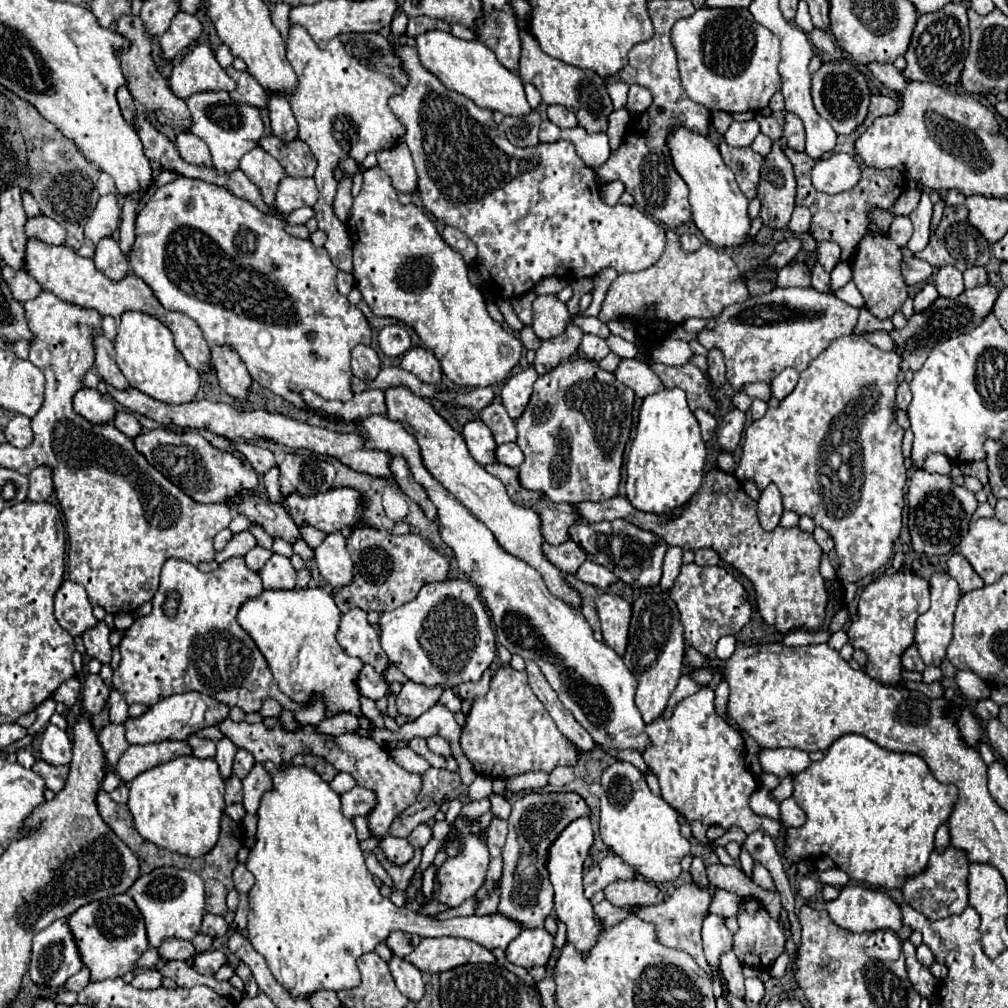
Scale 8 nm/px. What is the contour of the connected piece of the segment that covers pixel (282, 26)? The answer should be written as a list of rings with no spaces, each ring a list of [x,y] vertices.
[[[284,2],[276,4],[276,8],[274,8],[274,12],[272,12],[272,22],[274,22],[274,26],[278,28],[278,32],[282,34],[284,40],[288,40],[288,30],[290,30],[288,12],[290,12],[290,6],[284,4]]]

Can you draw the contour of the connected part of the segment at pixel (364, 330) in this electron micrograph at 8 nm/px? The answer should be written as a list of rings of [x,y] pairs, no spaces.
[[[180,176],[178,180],[160,186],[154,196],[148,200],[148,204],[142,208],[142,212],[136,218],[136,242],[132,246],[132,256],[130,256],[130,266],[134,268],[134,274],[138,278],[142,278],[156,294],[156,298],[160,300],[160,304],[166,310],[178,310],[186,316],[190,316],[192,320],[198,322],[198,326],[204,332],[204,338],[208,342],[208,346],[216,346],[216,344],[230,344],[242,358],[242,362],[246,364],[252,380],[256,380],[260,386],[272,390],[274,394],[282,396],[284,400],[292,402],[296,408],[308,408],[308,404],[304,404],[302,400],[302,390],[312,390],[314,394],[318,394],[324,400],[340,400],[340,402],[348,402],[354,392],[350,388],[350,350],[356,344],[370,344],[370,326],[368,320],[364,318],[364,314],[350,302],[346,296],[342,296],[336,290],[336,274],[338,268],[332,264],[326,248],[316,248],[310,240],[302,240],[302,238],[294,238],[290,234],[284,232],[284,222],[274,216],[274,214],[264,214],[260,212],[254,204],[250,204],[248,200],[242,200],[238,196],[234,196],[232,192],[228,192],[226,188],[220,188],[216,184],[208,184],[204,180],[194,180],[194,178],[184,178]]]

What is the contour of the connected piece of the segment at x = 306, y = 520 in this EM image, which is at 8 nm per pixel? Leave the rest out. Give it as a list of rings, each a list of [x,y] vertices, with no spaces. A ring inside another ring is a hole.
[[[330,488],[324,494],[316,494],[316,496],[308,496],[308,498],[290,494],[284,498],[284,508],[296,520],[296,524],[310,524],[328,534],[340,532],[342,528],[344,530],[354,528],[364,516],[364,504],[360,504],[360,494],[354,488]]]

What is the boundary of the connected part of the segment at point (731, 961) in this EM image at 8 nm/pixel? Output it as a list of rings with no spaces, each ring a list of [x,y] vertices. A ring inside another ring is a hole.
[[[726,952],[720,958],[720,968],[728,980],[728,990],[730,994],[744,998],[744,974],[742,974],[742,964],[734,956],[734,952]]]

